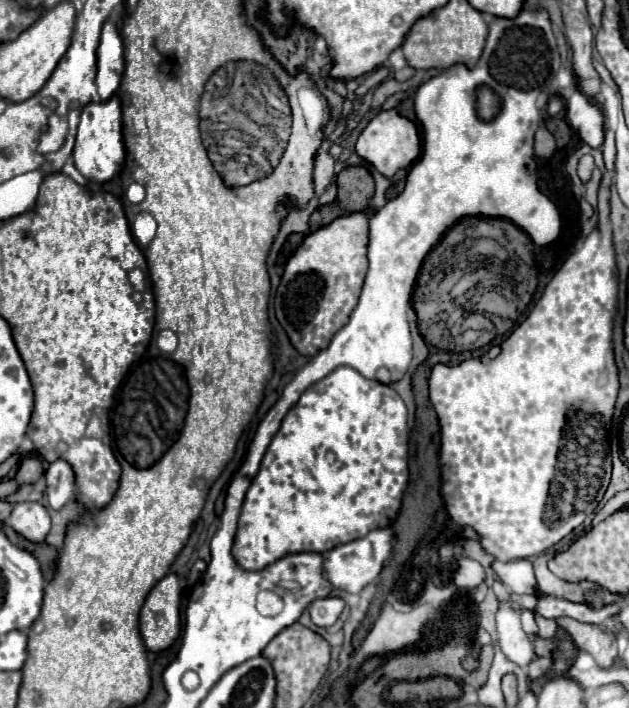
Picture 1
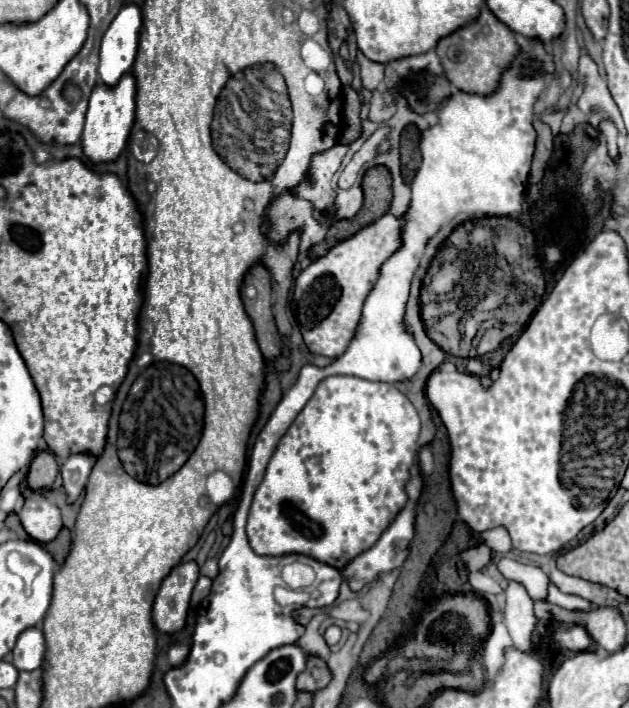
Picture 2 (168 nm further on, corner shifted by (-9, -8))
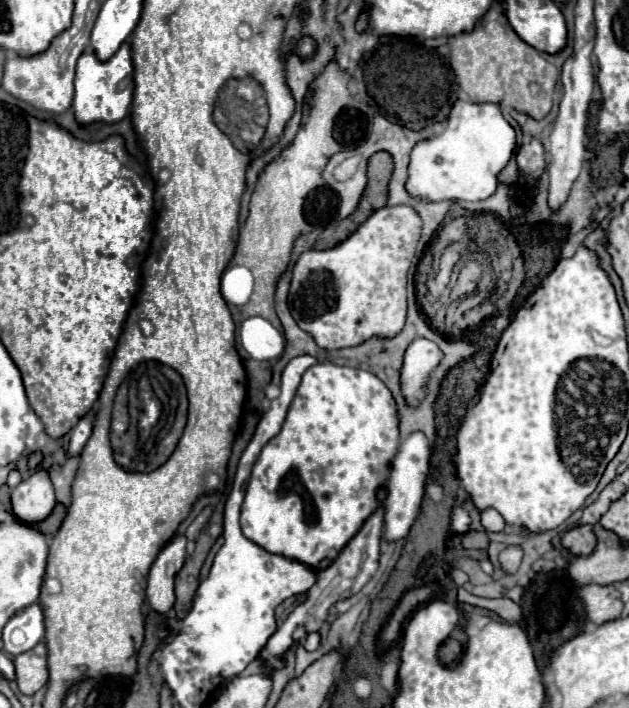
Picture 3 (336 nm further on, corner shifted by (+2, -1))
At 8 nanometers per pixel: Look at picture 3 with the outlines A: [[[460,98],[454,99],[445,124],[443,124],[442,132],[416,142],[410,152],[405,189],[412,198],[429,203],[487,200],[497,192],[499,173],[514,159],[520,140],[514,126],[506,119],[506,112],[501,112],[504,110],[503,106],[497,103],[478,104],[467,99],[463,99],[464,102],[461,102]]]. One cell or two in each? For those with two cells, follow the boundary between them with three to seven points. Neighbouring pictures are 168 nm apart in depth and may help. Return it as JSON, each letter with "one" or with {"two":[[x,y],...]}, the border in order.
{"A":"one"}

